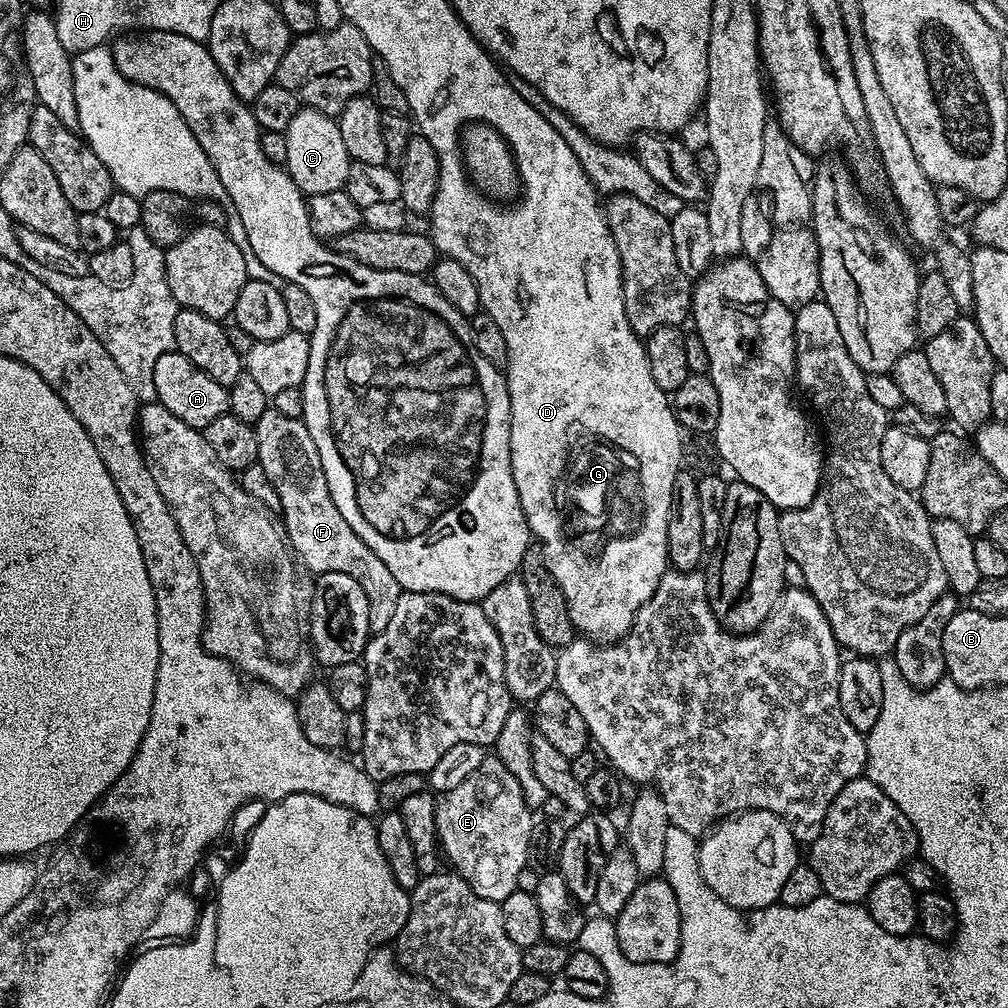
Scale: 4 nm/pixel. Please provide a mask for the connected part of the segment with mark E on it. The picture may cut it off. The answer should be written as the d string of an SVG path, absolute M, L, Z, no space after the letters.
M494 754L489 755L483 762L479 770L474 774L470 774L470 778L466 778L466 782L454 786L454 790L446 790L436 796L436 833L440 839L440 847L443 855L453 864L455 875L461 876L468 883L470 890L474 890L474 894L478 894L478 898L486 898L493 900L495 904L500 905L506 898L510 898L512 892L517 891L518 874L524 867L530 864L530 853L532 851L532 833L534 831L533 809L529 808L528 803L522 798L522 786L518 786L518 778L514 778L514 774L510 774L510 770L506 770L504 763Z

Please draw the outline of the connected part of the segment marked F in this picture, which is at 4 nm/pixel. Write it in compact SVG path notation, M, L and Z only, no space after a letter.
M269 406L254 427L258 438L258 463L262 470L266 470L270 486L278 490L278 512L299 563L313 574L350 574L350 578L362 586L368 599L371 631L378 633L386 630L398 607L401 586L394 574L390 574L386 562L382 562L382 558L378 558L378 554L374 554L374 550L370 550L370 546L366 546L366 542L362 542L362 538L350 530L350 522L346 522L338 506L334 506L330 486L326 486L326 474L322 470L318 446L314 446L314 438L310 438L310 430L304 425L303 419L287 417Z

